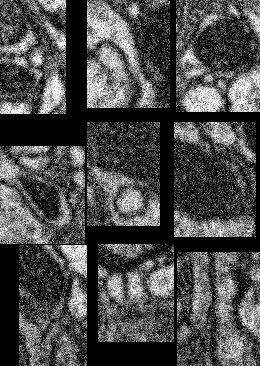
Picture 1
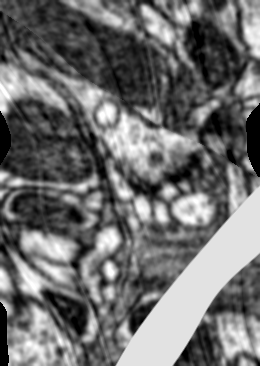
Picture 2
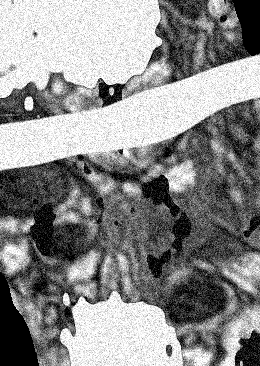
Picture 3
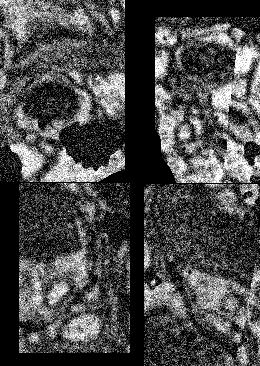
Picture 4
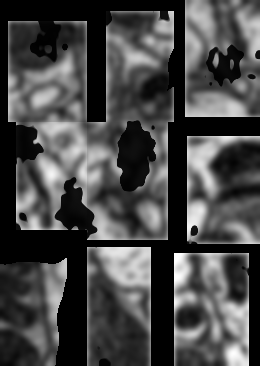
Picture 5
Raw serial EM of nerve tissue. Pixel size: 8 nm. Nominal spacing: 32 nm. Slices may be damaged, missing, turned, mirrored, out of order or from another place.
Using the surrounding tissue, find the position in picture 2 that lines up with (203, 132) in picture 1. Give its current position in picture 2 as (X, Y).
(138, 23)

